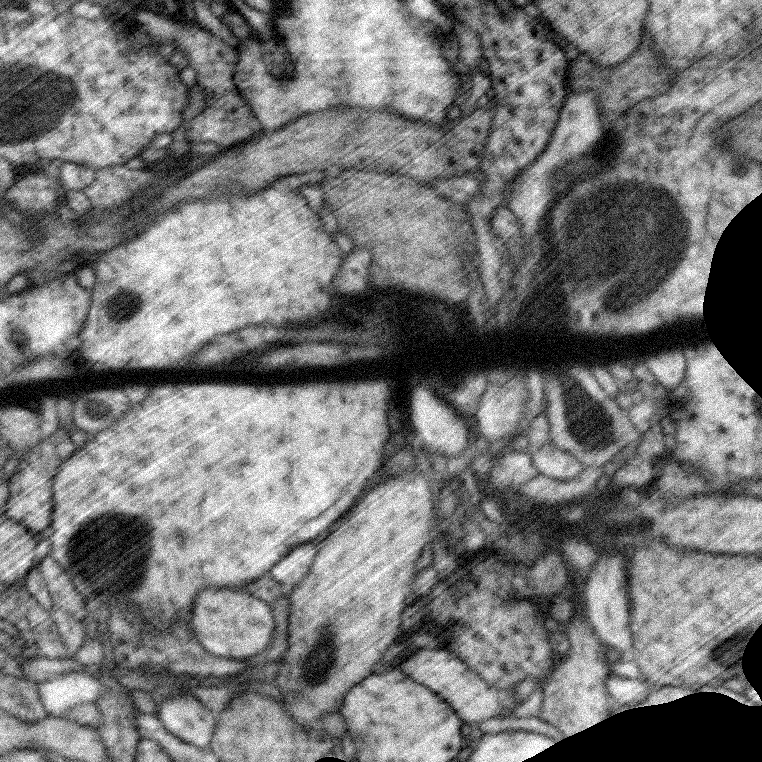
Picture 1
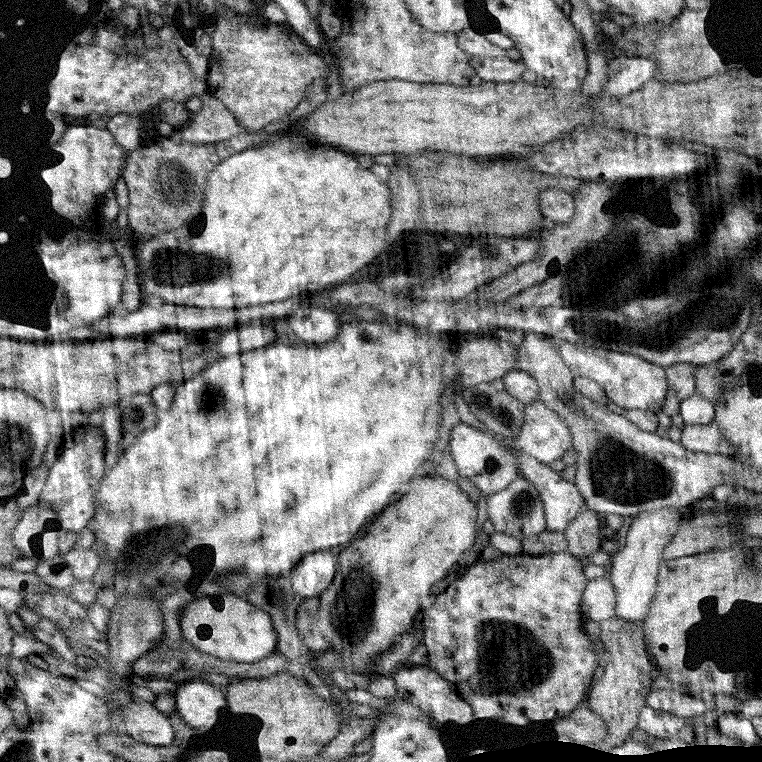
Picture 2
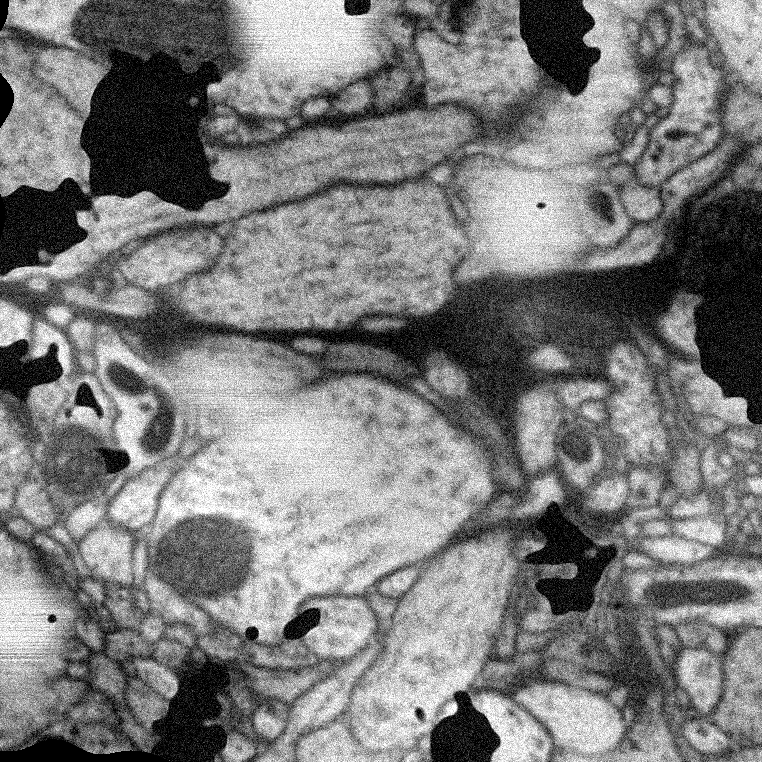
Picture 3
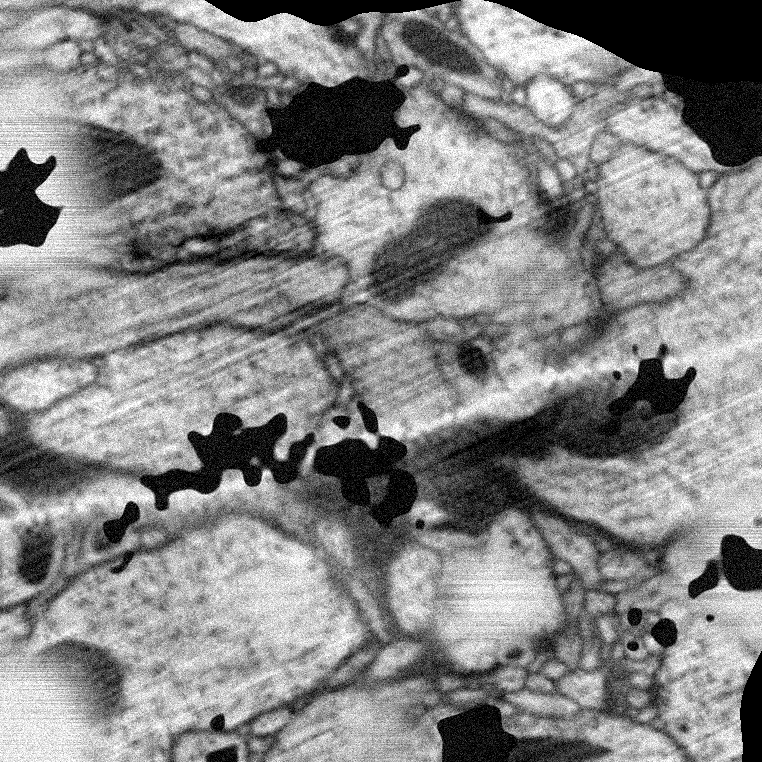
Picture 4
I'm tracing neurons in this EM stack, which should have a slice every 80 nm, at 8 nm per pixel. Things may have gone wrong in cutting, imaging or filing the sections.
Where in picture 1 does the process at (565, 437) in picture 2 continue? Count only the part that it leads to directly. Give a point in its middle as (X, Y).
(499, 413)

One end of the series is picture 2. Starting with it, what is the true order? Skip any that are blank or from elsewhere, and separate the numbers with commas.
2, 1, 3, 4

